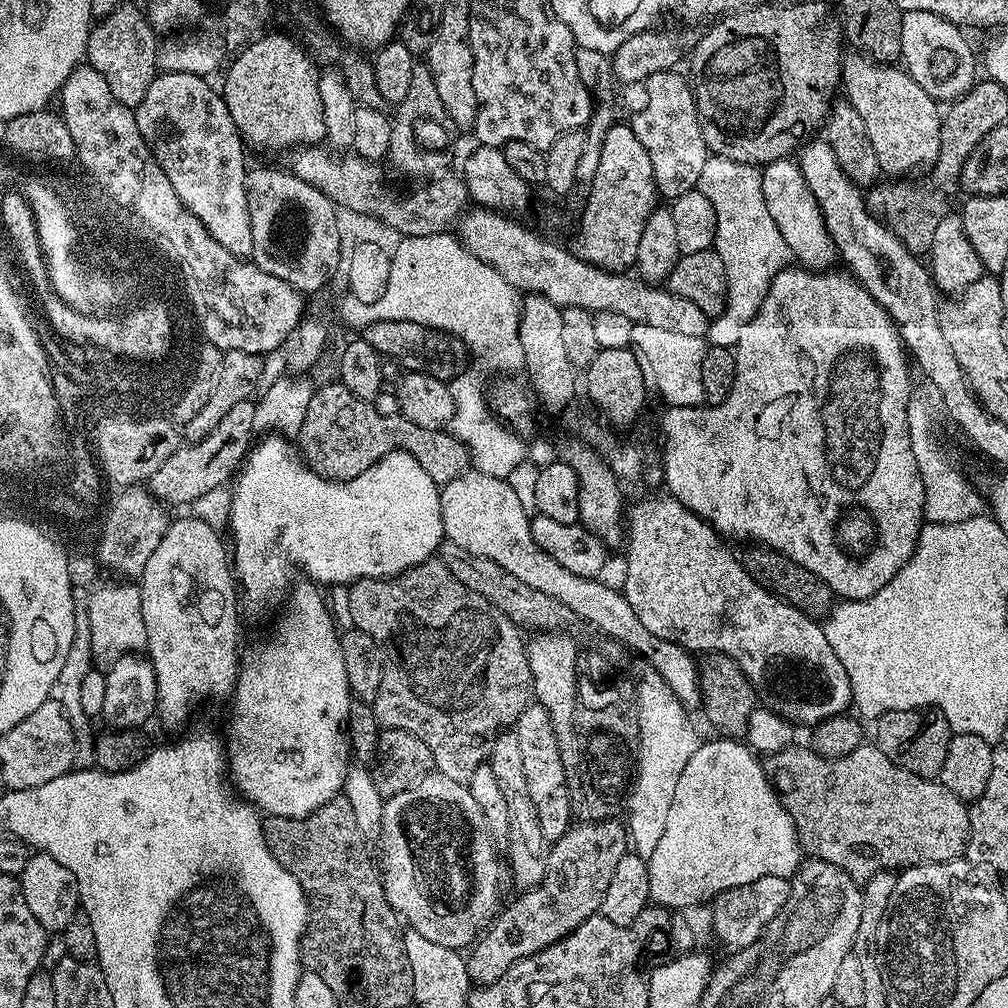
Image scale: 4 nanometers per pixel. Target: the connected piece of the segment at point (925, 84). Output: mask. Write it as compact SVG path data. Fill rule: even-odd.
M926 10L903 13L900 25L902 26L900 60L903 67L914 78L914 82L918 82L918 86L922 86L922 90L926 90L926 94L932 96L933 100L955 102L977 83L977 53L976 56L972 53L967 38L963 36L965 33L957 25Z

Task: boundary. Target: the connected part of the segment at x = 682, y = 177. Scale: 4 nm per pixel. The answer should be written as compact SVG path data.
M676 70L659 72L645 80L644 105L630 117L638 142L642 142L646 154L650 154L657 193L667 198L693 191L699 185L702 166L706 166L710 155L696 117L696 102L689 81L678 73Z

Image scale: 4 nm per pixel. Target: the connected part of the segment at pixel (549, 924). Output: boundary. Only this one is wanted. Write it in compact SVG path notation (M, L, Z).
M616 818L583 823L569 828L561 840L551 845L549 864L540 884L521 891L521 896L508 909L505 907L471 945L466 959L468 979L473 985L492 984L522 958L546 950L586 922L586 918L599 913L606 886L610 886L610 874L630 850L630 837L627 827Z

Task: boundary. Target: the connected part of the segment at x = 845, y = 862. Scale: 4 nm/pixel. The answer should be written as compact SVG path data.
M875 743L860 744L858 750L850 750L850 754L833 760L820 756L808 746L783 748L781 752L771 753L763 766L768 781L794 822L801 849L809 857L838 866L857 882L868 880L879 872L955 860L968 847L969 805L946 790L939 779L919 776L890 762Z

